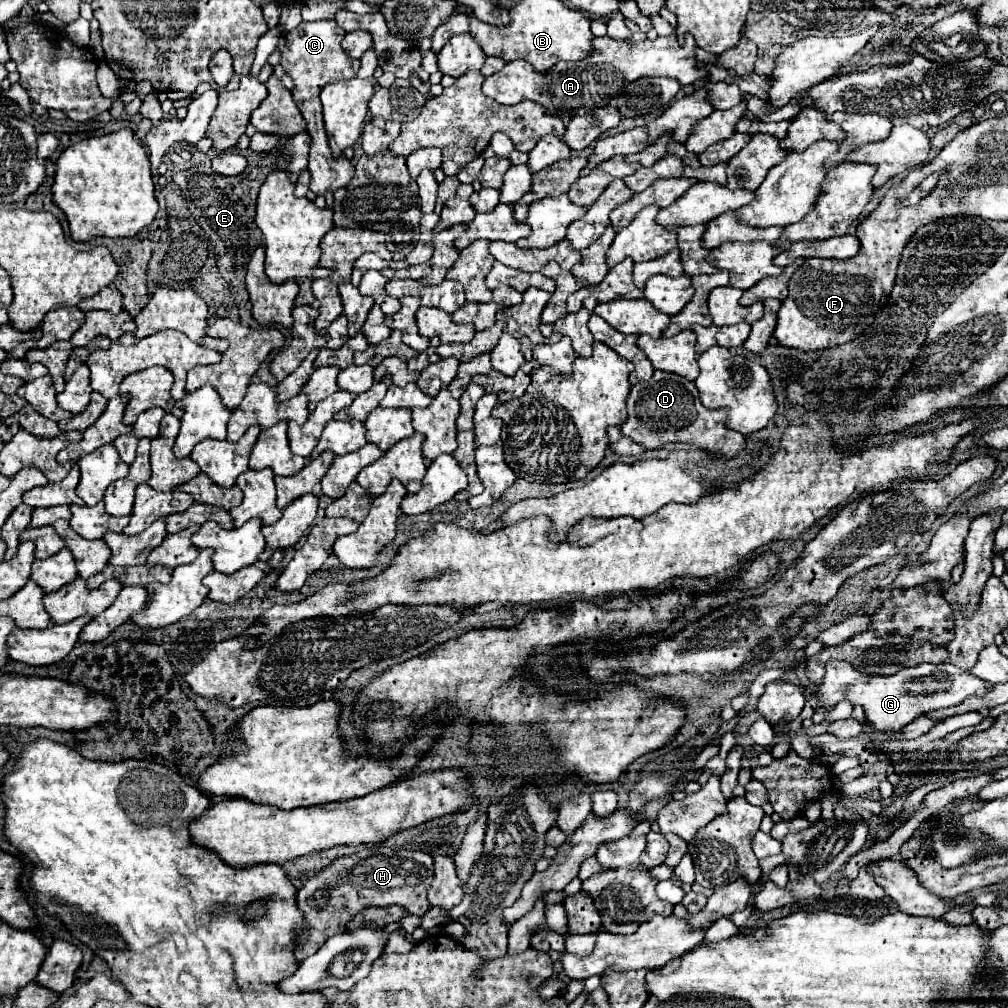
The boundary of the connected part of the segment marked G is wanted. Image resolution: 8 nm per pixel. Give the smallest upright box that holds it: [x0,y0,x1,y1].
[813,660,991,732]

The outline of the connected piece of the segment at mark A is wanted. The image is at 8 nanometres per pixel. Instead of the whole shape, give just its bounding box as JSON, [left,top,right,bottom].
[483,34,709,124]

